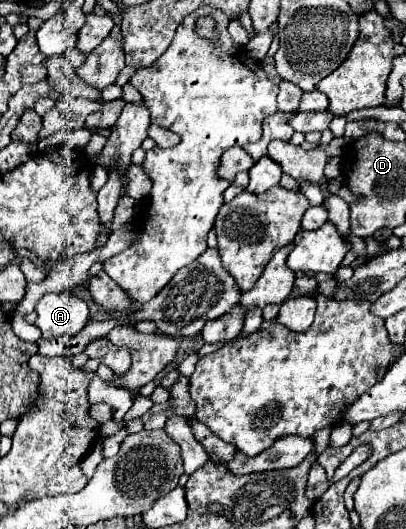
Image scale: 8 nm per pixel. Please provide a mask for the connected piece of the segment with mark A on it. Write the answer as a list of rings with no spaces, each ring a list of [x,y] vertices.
[[[46,293],[36,305],[36,327],[44,339],[74,337],[88,323],[88,305],[74,293]]]

